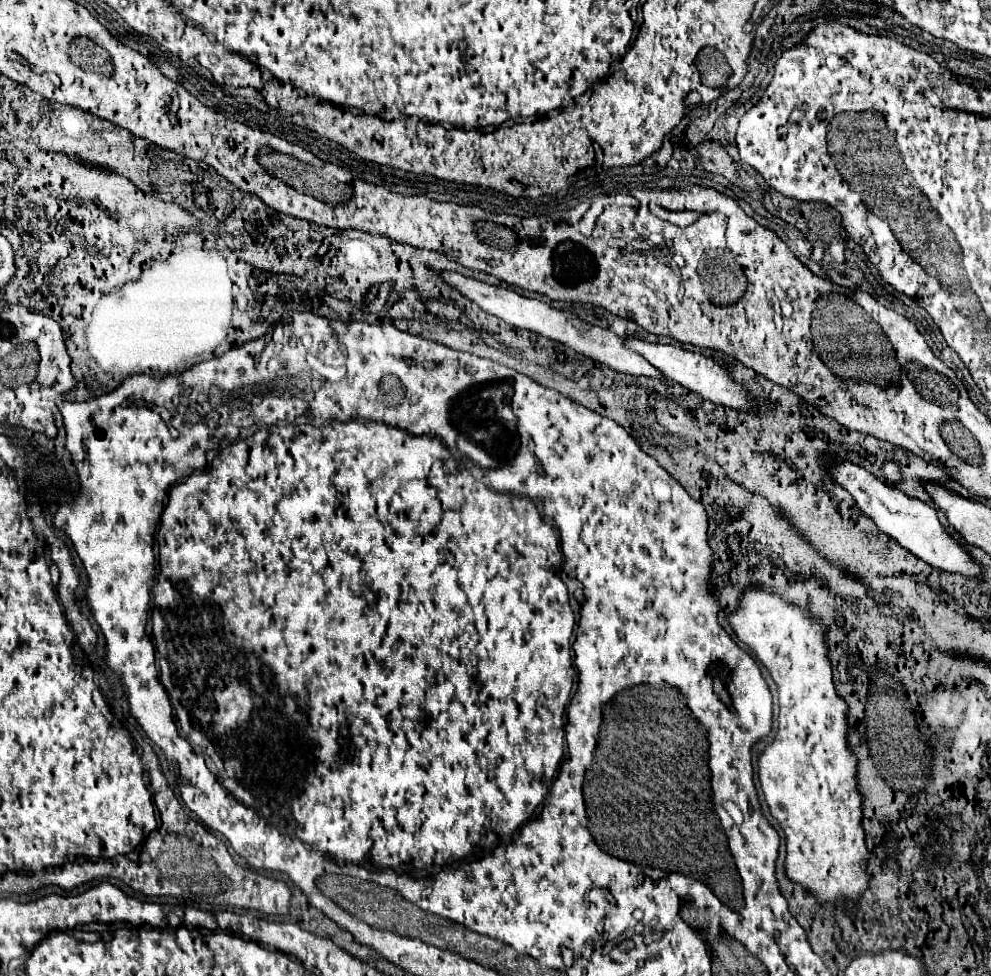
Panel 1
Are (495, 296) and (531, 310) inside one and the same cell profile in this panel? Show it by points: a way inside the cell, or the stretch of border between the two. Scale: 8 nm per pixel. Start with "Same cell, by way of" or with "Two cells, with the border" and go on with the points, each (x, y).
Same cell, by way of (513, 307)

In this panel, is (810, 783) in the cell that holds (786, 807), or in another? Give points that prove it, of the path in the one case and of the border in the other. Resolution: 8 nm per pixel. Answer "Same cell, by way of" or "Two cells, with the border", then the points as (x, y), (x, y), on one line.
Same cell, by way of (805, 801)

